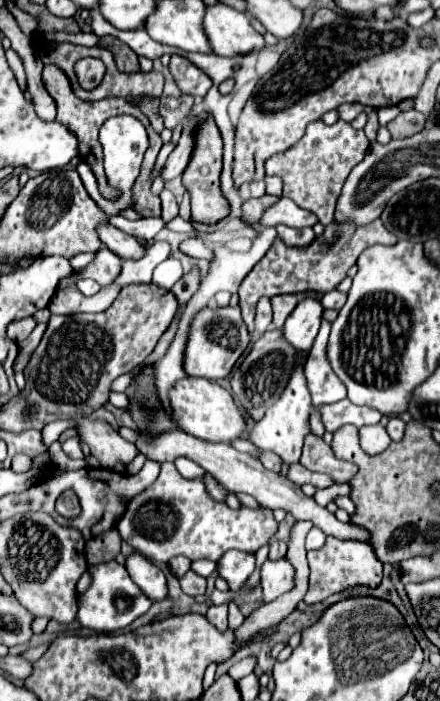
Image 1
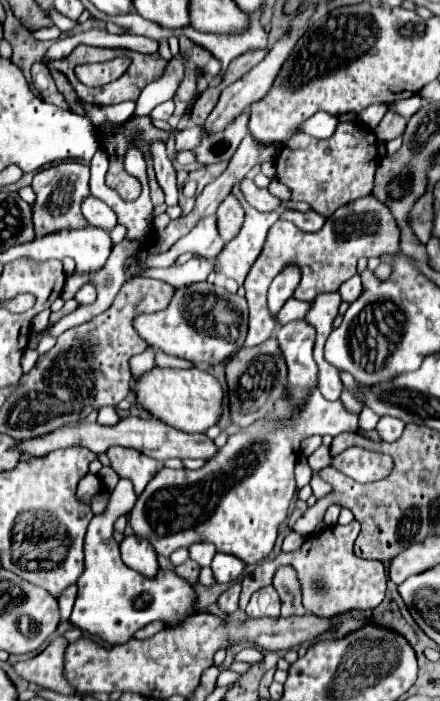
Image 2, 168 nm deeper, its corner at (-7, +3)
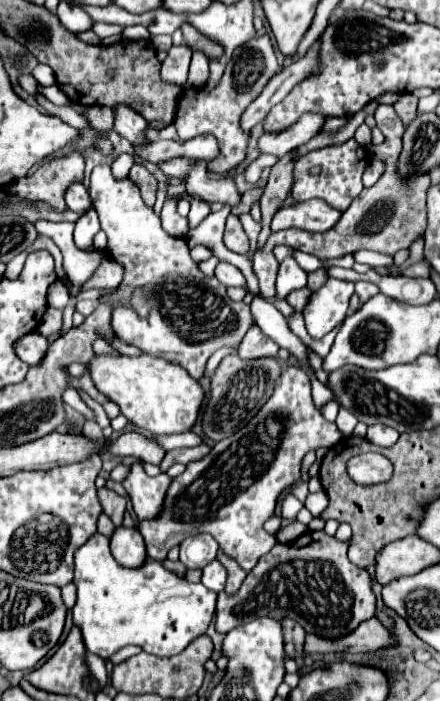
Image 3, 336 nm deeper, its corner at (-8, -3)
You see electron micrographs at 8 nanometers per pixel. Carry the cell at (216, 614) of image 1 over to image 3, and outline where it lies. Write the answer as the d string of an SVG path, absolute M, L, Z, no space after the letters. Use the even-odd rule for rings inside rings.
M218 551L218 559L220 559L220 561L226 565L226 569L228 569L226 595L234 595L234 593L240 589L240 585L242 585L242 581L244 581L244 577L246 577L246 573L240 569L240 565L236 565L236 561L232 561L232 559L224 557L220 551Z

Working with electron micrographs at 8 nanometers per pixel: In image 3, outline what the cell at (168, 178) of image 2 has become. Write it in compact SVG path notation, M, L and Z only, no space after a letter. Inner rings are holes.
M116 105L114 109L116 109L114 131L120 133L124 139L128 139L136 147L148 145L150 143L150 139L146 137L148 121L142 115L138 115L134 109L126 107L126 105Z

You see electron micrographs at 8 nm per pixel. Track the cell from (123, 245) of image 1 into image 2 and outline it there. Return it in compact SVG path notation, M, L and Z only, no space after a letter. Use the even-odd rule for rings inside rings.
M89 195L87 199L83 199L83 203L81 203L81 213L83 213L83 217L85 217L91 225L101 227L101 229L105 229L105 231L109 231L109 229L113 229L113 227L117 225L115 213L113 213L103 201L95 199L93 195Z

